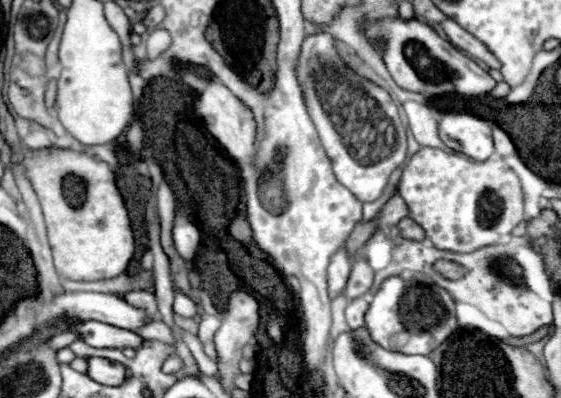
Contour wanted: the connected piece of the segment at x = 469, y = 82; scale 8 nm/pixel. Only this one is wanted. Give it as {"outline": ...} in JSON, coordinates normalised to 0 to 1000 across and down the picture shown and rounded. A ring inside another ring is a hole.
{"outline":[[[715,40],[672,45],[654,55],[651,85],[665,111],[679,111],[686,166],[701,191],[701,201],[708,206],[708,216],[715,216],[718,226],[750,231],[765,241],[804,236],[804,231],[818,231],[822,241],[861,241],[882,216],[882,201],[861,171],[854,171],[822,126],[804,116],[804,106],[786,95],[765,60],[747,55],[743,45],[733,50],[718,50]],[[743,131],[758,131],[768,146],[768,156],[761,156],[765,166],[750,166]]]}

